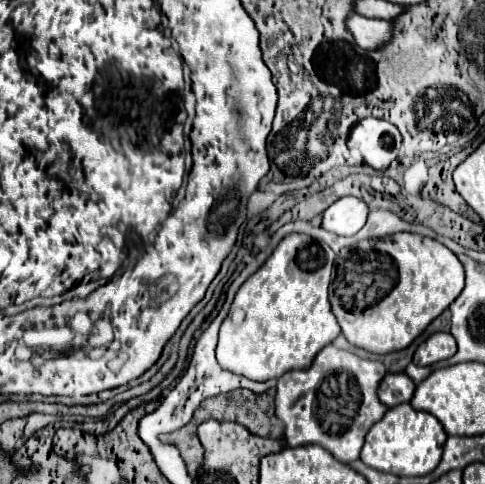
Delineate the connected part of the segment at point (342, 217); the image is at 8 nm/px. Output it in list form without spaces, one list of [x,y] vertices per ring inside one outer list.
[[[346,196],[336,200],[324,212],[322,228],[338,236],[352,236],[366,224],[366,216],[368,216],[368,204],[360,198]]]

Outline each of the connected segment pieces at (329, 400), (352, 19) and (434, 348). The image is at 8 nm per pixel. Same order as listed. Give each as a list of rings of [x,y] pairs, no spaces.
[[[330,344],[318,352],[312,366],[280,376],[276,386],[276,416],[286,426],[286,444],[320,444],[344,464],[356,460],[360,456],[366,432],[388,410],[376,394],[384,374],[386,368],[382,362],[364,360]]]
[[[358,14],[348,16],[346,26],[352,38],[356,40],[356,44],[364,50],[374,50],[376,46],[382,46],[384,42],[388,42],[390,28],[392,28],[390,22],[384,22],[378,18],[366,18]]]
[[[436,332],[426,342],[422,342],[414,352],[416,366],[428,366],[450,358],[456,352],[456,340],[448,332]]]

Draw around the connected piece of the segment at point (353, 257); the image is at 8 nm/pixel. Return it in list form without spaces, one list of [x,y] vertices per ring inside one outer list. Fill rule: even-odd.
[[[400,232],[390,238],[362,240],[354,248],[342,248],[336,256],[334,276],[330,282],[330,304],[332,312],[342,328],[346,340],[358,348],[376,354],[388,354],[402,350],[414,342],[424,328],[438,318],[462,292],[464,288],[464,268],[456,254],[446,246],[428,236]]]

